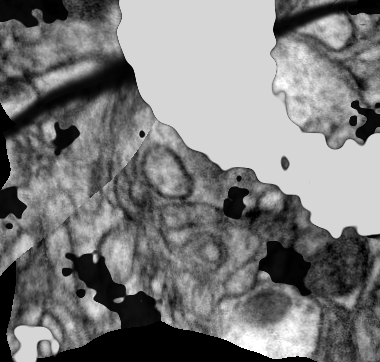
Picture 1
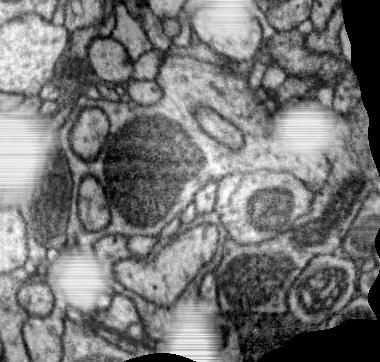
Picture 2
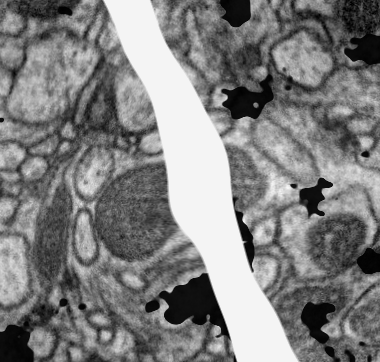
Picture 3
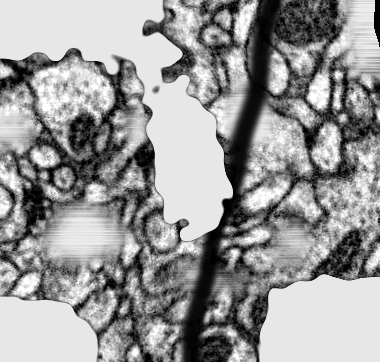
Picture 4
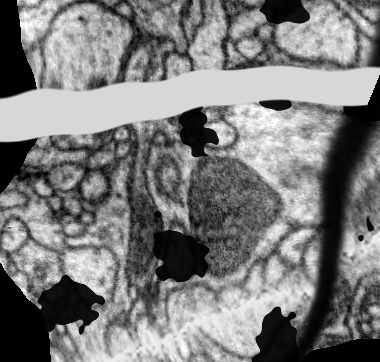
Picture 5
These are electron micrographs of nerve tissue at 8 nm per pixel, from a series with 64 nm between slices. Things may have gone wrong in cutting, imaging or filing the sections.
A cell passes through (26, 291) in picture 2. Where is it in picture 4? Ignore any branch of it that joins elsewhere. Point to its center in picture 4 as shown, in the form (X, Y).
(93, 317)

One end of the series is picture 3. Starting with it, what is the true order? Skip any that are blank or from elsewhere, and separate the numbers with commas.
3, 2, 5, 1, 4

